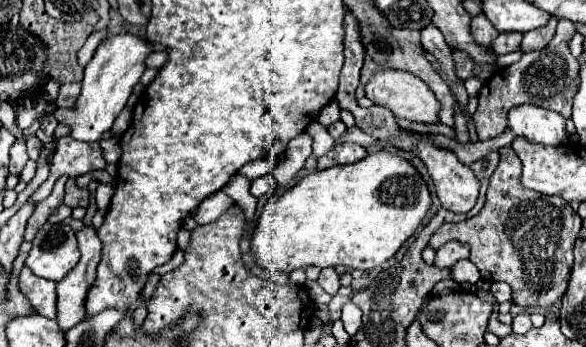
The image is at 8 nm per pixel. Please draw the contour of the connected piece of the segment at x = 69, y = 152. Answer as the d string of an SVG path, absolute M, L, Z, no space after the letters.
M62 137L58 139L58 147L50 161L50 174L45 182L29 197L29 201L40 203L48 197L58 177L78 177L92 171L106 169L106 159L102 155L100 143L82 143L76 139Z

